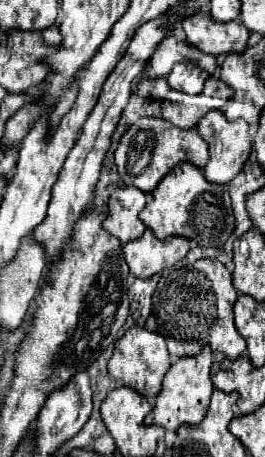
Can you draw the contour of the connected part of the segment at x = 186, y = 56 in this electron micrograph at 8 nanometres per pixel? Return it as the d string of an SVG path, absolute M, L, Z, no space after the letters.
M168 35L166 39L162 39L162 43L158 43L156 51L146 61L146 65L140 73L140 79L166 77L172 71L174 63L194 63L194 65L206 69L208 73L212 73L216 67L216 57L198 51L196 47L188 45L186 41L178 41L174 35Z

